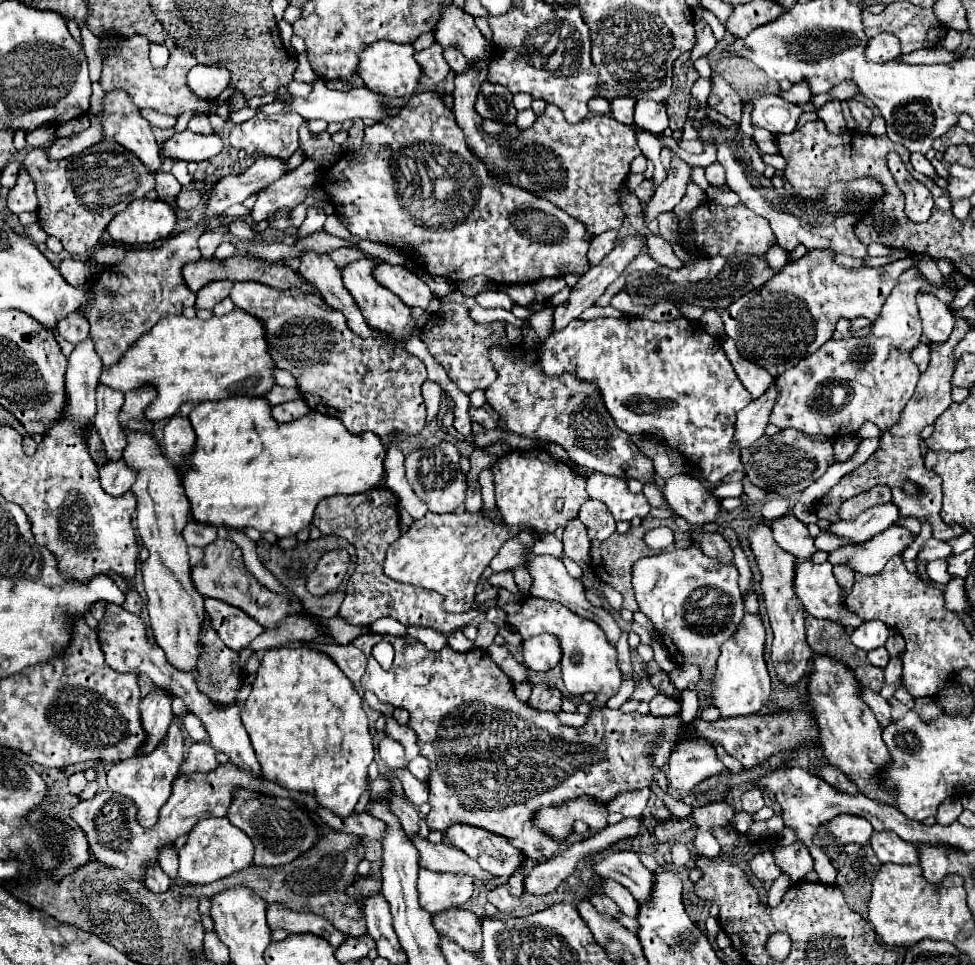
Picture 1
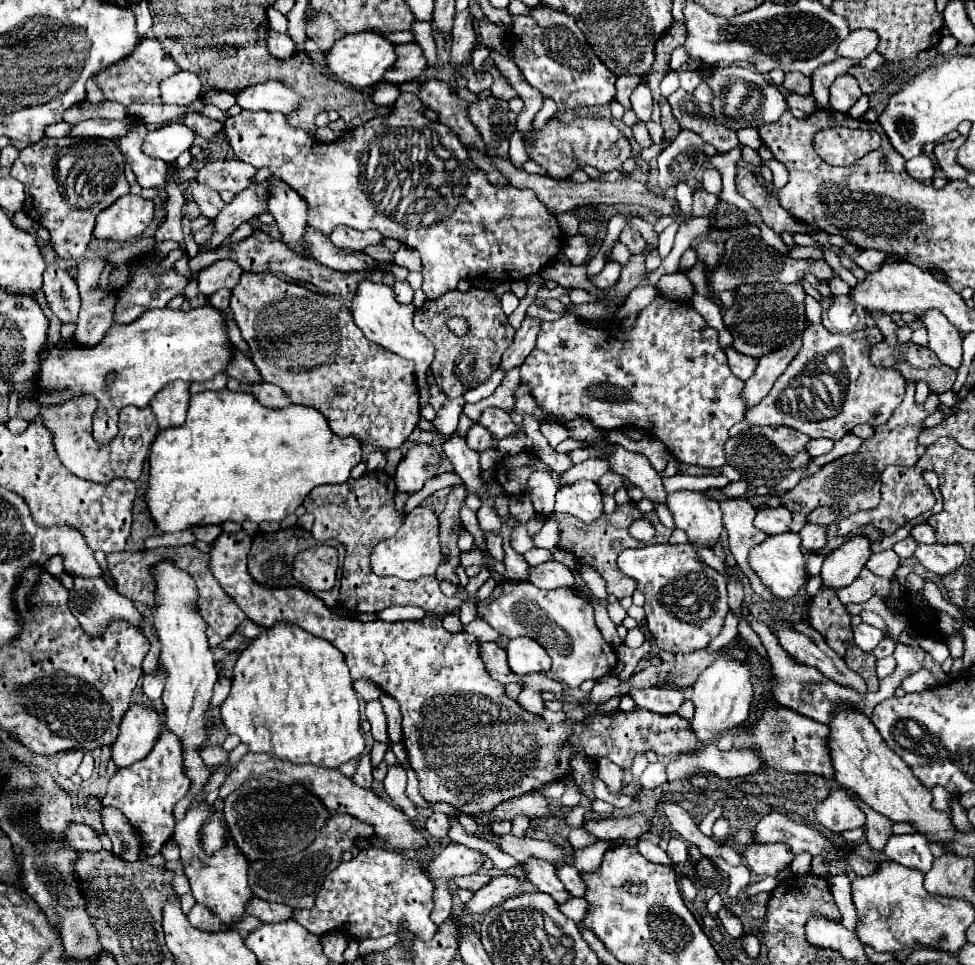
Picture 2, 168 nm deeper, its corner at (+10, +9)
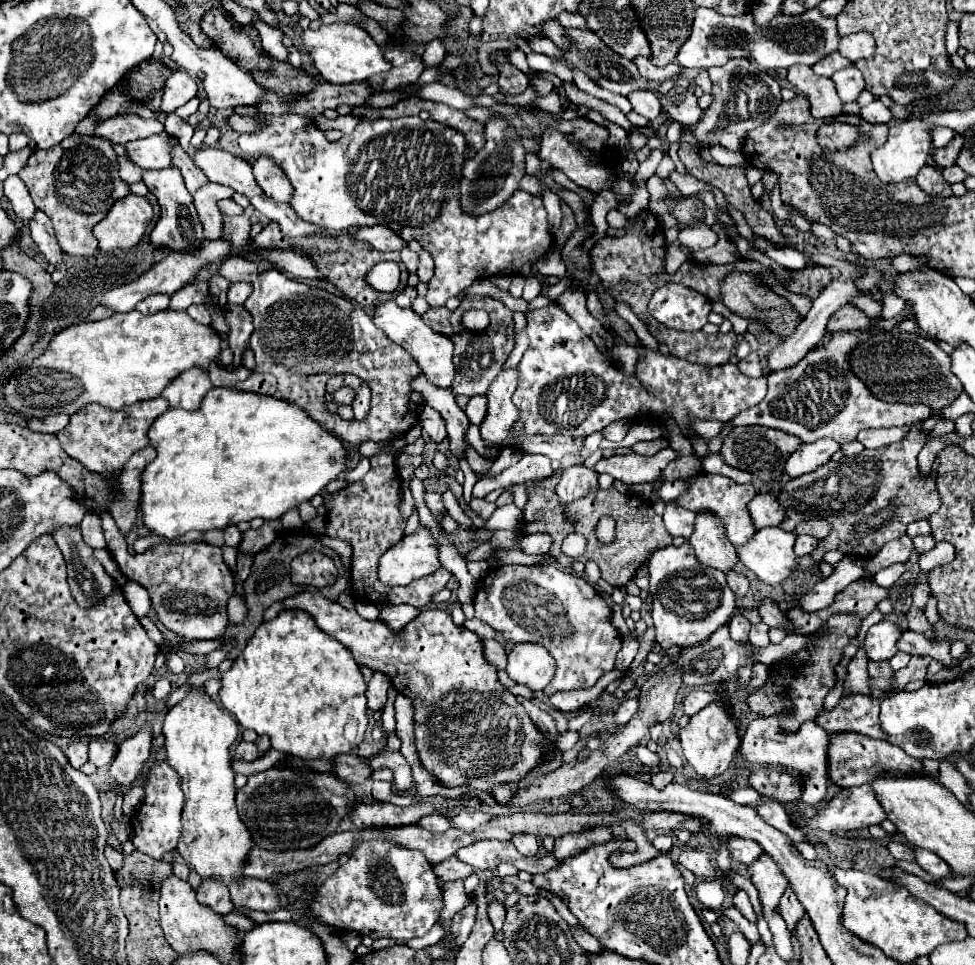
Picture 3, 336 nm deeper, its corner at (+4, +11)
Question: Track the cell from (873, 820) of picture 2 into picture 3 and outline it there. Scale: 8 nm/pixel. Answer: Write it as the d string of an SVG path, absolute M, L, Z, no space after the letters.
M888 842L886 846L888 846L890 854L892 854L896 860L908 860L908 862L914 860L914 852L912 852L912 848L910 848L908 844L902 844L902 842Z

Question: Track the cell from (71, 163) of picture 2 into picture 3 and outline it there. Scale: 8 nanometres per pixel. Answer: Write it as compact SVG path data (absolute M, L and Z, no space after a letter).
M72 134L54 148L36 148L18 176L26 184L34 206L50 216L62 252L70 256L90 256L98 250L92 228L108 214L116 200L130 194L130 184L120 178L118 170L118 154L110 140Z

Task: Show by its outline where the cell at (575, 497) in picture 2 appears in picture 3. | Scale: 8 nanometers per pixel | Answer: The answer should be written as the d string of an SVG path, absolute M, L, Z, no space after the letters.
M572 466L568 470L564 470L558 486L556 486L556 494L560 496L562 504L571 504L578 498L583 498L596 490L598 485L598 474L592 468L584 468L584 466Z

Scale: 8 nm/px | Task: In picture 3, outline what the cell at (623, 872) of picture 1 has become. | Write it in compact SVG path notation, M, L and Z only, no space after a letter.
M462 810L460 814L456 814L456 816L452 816L452 818L450 818L450 824L452 824L454 828L458 828L458 830L464 830L464 832L474 832L474 830L478 830L482 824L490 822L492 818L496 818L496 816L494 816L494 814L480 812L480 810L476 810L476 812Z

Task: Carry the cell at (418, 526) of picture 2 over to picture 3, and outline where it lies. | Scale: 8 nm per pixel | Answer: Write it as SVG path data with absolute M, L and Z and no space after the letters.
M420 524L380 556L378 578L386 586L406 586L422 576L434 574L438 568L442 564L436 552L436 538Z

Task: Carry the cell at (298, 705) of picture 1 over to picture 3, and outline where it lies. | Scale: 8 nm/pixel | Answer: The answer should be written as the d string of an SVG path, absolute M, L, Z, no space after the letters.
M282 610L274 620L262 622L254 636L248 640L244 652L236 658L234 666L222 674L220 704L228 710L236 722L254 730L256 734L268 734L272 748L292 754L302 760L336 758L358 748L364 740L368 716L366 716L366 682L356 660L348 648L342 648L338 640L322 634L314 620L302 610Z

